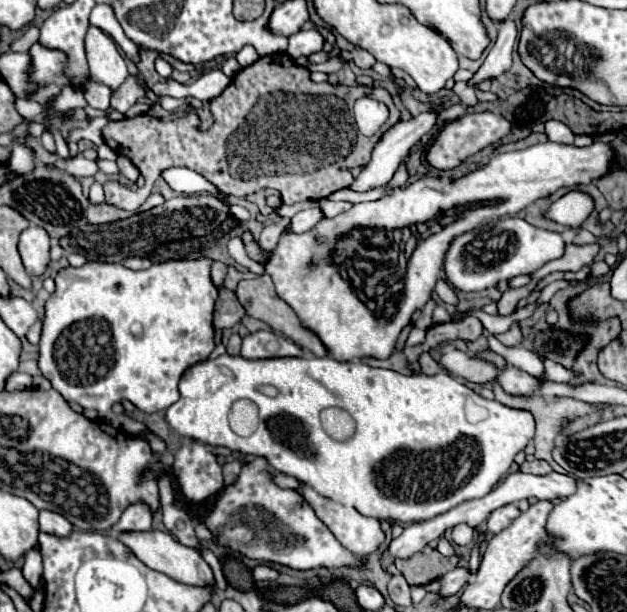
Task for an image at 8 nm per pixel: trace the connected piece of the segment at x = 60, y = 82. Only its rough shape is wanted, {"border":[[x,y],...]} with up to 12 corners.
{"border":[[40,43],[30,49],[32,99],[46,103],[64,85],[64,53]]}

